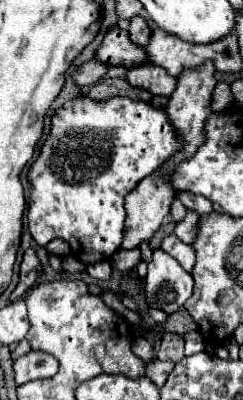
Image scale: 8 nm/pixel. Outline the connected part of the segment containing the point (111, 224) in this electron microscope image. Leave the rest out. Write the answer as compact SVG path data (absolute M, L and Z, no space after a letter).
M86 95L74 97L70 107L60 107L52 115L50 135L46 137L38 159L28 169L32 193L28 201L28 229L32 239L46 247L52 239L70 243L70 255L82 263L98 263L110 259L120 249L124 233L124 197L148 175L160 171L174 153L182 151L182 139L172 127L166 109L152 107L146 101L132 101L128 97L112 97L96 101Z

